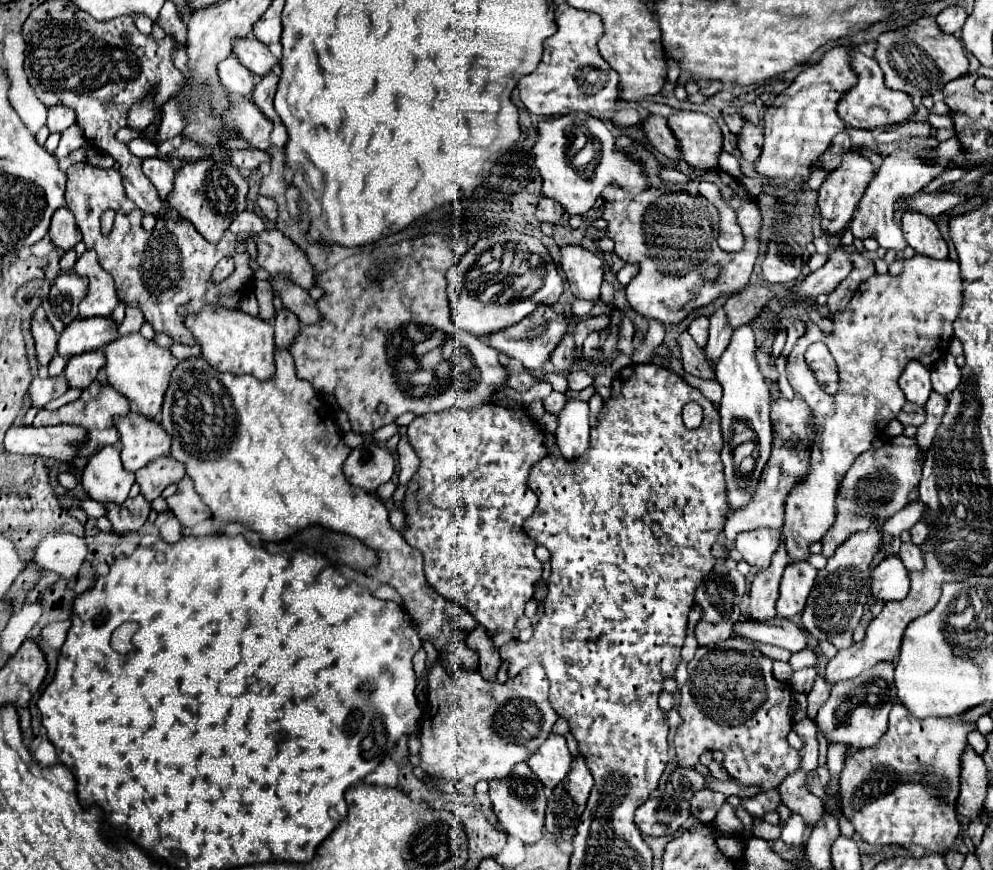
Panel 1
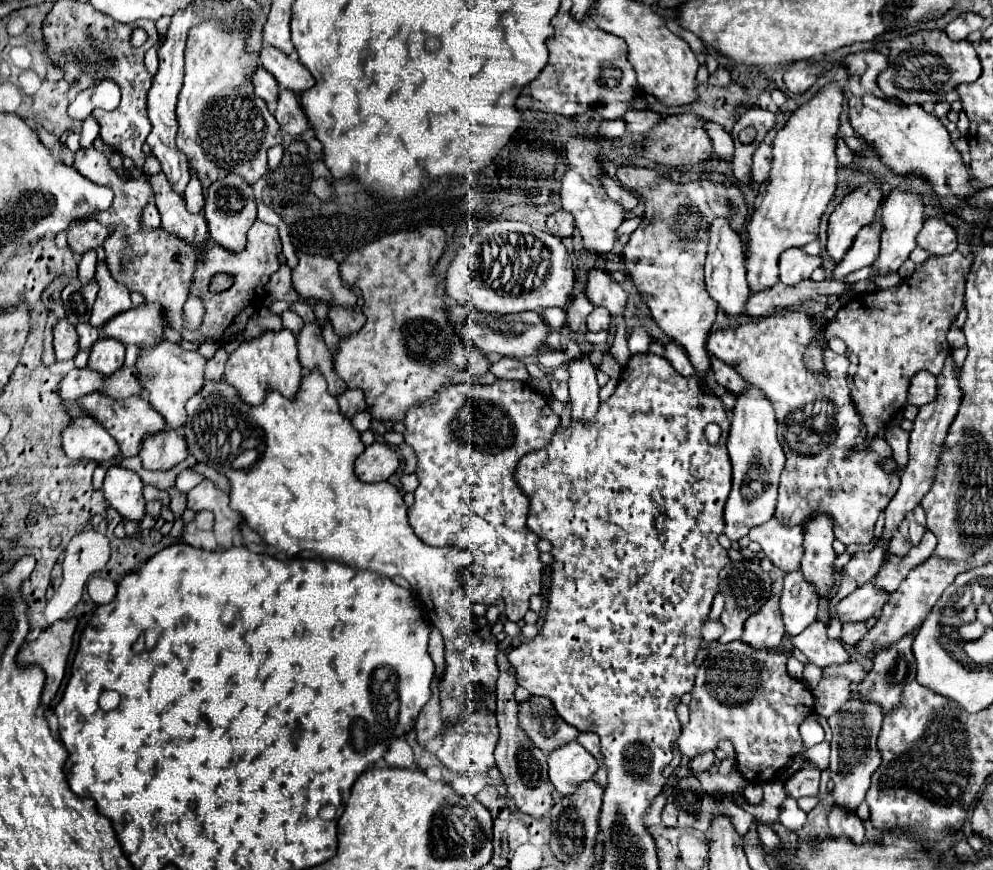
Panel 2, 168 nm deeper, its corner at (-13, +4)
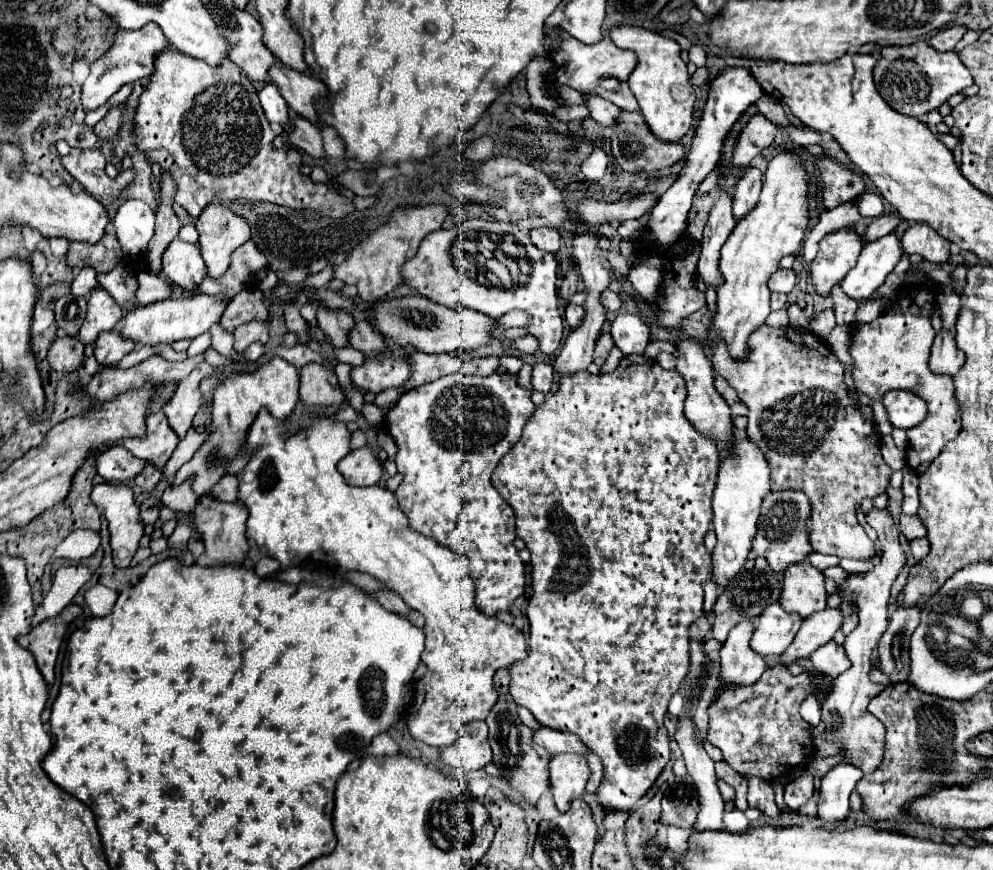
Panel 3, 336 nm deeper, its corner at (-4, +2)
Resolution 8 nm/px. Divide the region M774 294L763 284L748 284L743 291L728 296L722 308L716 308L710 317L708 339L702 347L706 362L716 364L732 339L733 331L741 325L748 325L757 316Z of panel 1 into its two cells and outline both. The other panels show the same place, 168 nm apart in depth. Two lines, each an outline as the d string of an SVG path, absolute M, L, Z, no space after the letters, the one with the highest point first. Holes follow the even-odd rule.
M748 284L743 291L728 296L722 310L725 310L726 323L736 329L741 325L748 325L757 316L774 294L763 284Z
M716 308L710 317L710 327L708 329L708 339L702 347L702 354L705 356L706 362L711 365L716 364L716 360L724 354L725 348L728 347L732 339L734 329L726 323L725 310Z

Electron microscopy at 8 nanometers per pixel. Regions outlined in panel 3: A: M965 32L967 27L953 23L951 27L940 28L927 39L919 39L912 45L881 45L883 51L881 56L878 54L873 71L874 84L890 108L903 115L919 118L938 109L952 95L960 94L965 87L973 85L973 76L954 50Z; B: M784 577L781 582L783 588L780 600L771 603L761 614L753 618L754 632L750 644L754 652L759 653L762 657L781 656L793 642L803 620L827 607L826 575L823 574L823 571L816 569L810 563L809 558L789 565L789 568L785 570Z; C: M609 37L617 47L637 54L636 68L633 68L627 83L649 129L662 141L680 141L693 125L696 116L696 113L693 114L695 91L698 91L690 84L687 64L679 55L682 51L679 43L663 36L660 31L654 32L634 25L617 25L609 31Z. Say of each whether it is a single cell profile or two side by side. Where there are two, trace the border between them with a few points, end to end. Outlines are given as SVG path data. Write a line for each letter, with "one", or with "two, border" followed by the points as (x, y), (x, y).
A: two, border (926, 39), (938, 51), (954, 50)
B: two, border (780, 599), (781, 606), (786, 611), (794, 611), (804, 619)
C: one

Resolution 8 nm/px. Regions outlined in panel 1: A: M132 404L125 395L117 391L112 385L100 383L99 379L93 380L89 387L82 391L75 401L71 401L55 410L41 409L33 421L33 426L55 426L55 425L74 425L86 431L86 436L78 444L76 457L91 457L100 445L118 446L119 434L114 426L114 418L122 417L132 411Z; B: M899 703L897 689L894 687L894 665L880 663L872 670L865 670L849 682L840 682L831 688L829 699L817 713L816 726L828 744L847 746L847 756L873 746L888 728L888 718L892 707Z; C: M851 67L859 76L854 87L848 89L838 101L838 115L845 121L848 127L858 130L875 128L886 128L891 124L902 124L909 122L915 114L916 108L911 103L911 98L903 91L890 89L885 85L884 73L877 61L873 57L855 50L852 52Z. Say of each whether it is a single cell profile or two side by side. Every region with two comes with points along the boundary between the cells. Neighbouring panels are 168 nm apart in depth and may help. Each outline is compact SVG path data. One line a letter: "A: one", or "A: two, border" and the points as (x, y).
A: one
B: one
C: one

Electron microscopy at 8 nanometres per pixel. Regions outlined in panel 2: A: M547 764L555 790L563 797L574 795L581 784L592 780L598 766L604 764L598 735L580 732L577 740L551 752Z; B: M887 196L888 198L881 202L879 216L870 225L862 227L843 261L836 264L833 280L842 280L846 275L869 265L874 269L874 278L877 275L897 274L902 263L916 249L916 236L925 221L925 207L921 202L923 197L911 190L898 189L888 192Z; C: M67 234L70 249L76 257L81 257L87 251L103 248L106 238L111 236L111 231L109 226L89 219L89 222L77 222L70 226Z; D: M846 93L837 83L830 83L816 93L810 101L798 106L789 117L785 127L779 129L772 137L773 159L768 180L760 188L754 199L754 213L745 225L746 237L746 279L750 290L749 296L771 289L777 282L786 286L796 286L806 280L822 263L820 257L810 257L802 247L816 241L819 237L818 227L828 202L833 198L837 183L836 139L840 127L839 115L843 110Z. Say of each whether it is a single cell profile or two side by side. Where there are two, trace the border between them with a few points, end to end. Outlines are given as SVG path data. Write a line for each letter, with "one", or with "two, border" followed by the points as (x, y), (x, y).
A: two, border (577, 740), (588, 752), (599, 764)
B: two, border (879, 216), (883, 226), (879, 236), (878, 253), (870, 265)
C: one
D: two, border (801, 248), (790, 247), (780, 254), (778, 258), (779, 281)

